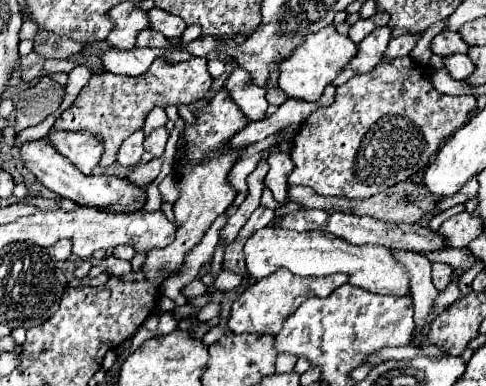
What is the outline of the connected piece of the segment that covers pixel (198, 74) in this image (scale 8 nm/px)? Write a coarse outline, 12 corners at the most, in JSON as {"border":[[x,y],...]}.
{"border":[[207,58],[137,78],[95,74],[55,130],[101,136],[99,166],[151,108],[193,104],[213,78]]}

